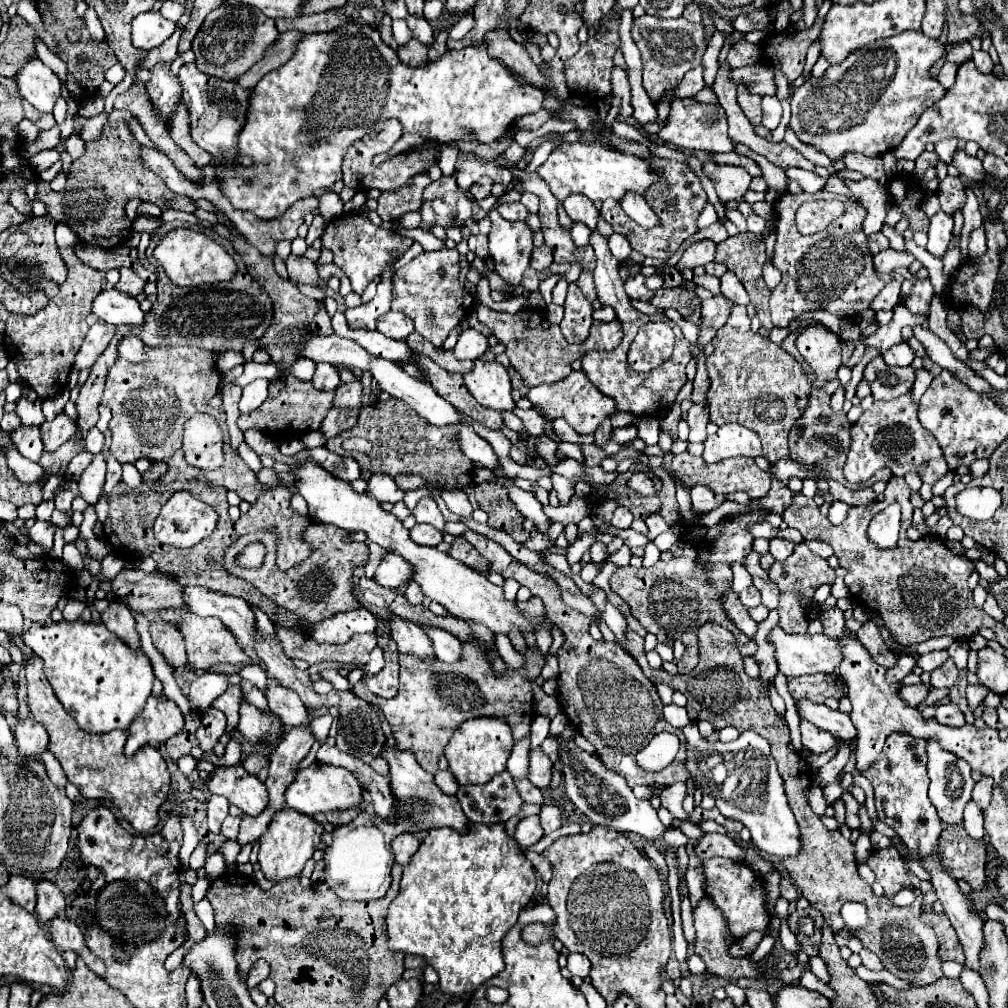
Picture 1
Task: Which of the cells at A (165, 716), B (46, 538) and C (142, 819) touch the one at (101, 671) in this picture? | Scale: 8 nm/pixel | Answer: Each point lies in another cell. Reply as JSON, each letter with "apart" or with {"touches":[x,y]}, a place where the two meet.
{"A":{"touches":[140,712]},"B":"apart","C":{"touches":[64,708]}}

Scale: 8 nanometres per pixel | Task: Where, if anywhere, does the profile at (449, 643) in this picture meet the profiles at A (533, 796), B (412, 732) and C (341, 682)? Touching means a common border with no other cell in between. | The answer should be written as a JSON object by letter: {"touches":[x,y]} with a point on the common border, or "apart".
{"A":"apart","B":{"touches":[451,662]},"C":"apart"}

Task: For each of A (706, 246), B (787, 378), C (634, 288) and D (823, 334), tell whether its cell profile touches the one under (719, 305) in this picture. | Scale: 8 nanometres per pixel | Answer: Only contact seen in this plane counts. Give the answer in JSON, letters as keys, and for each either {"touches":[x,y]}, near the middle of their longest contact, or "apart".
{"A":"apart","B":{"touches":[727,317]},"C":"apart","D":"apart"}

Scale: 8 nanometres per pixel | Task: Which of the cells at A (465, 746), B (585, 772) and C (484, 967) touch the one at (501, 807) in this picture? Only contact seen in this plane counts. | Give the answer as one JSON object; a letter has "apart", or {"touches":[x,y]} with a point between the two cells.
{"A":{"touches":[484,782]},"B":"apart","C":{"touches":[486,823]}}

